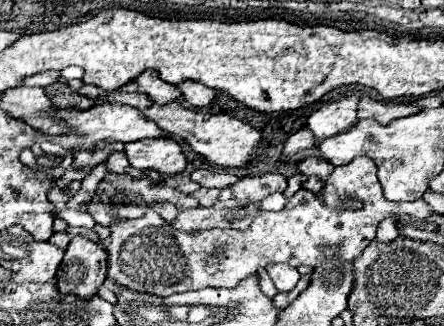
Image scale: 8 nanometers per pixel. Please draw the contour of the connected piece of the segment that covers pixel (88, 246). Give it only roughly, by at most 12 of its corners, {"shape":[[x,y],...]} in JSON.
{"shape":[[76,235],[56,273],[62,293],[90,299],[106,279],[106,249]]}

